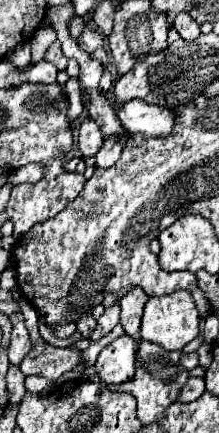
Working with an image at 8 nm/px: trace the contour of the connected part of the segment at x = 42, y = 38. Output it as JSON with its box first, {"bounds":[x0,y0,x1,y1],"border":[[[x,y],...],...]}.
{"bounds":[32,29,56,63],"border":[[[40,29],[36,31],[36,37],[32,41],[32,63],[42,61],[46,49],[50,47],[50,43],[56,39],[56,33],[52,29]]]}

